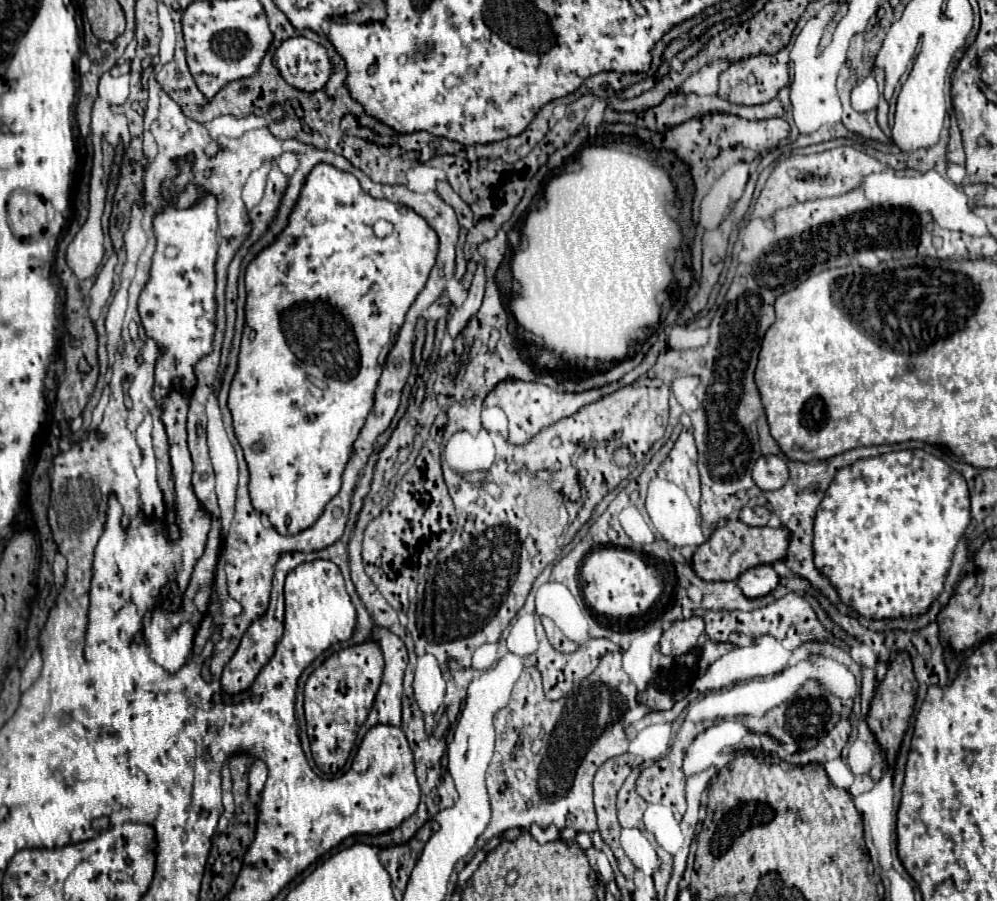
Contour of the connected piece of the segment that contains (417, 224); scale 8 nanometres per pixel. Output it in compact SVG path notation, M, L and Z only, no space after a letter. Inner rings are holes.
M319 163L311 175L307 177L307 183L303 185L303 191L299 195L299 203L295 205L295 211L289 215L289 225L285 231L277 237L269 249L261 251L247 267L245 273L245 283L247 283L247 305L245 305L245 333L243 333L243 343L241 343L241 353L239 353L239 369L231 385L229 393L229 409L233 415L233 429L239 439L239 445L243 447L245 461L249 465L249 493L251 493L251 503L255 511L263 513L269 517L271 525L281 533L281 535L297 535L311 527L325 511L325 505L339 493L341 489L341 475L345 471L347 461L353 455L353 443L359 437L367 415L373 409L373 397L375 389L381 377L381 367L383 367L383 357L389 351L389 341L391 341L391 329L401 327L403 319L419 295L419 291L425 287L427 277L435 265L439 249L439 237L437 233L429 227L429 223L417 215L413 209L407 211L405 205L391 203L387 199L375 199L369 193L365 193L357 181L347 171L341 171L333 165ZM377 219L387 219L393 223L393 233L385 239L377 239L373 233L373 225Z

